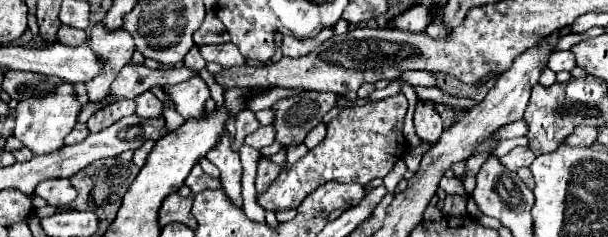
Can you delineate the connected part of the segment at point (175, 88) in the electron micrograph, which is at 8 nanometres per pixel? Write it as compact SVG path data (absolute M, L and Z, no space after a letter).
M194 75L178 85L164 85L162 91L174 101L176 111L184 119L200 119L206 115L204 103L210 99L210 89L200 75Z

